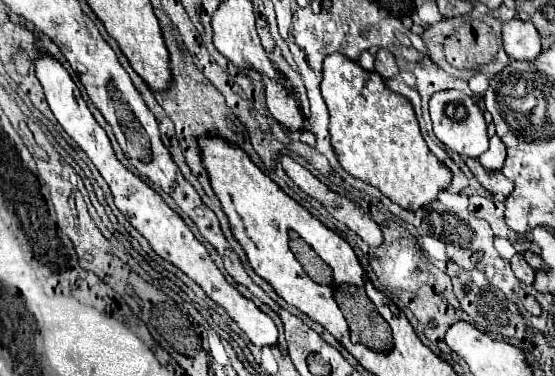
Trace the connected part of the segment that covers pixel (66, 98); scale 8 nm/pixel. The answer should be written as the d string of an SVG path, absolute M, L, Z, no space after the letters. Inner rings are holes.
M50 55L36 59L36 77L40 79L44 93L46 93L46 101L54 113L54 117L58 119L58 123L64 127L64 131L78 143L78 147L90 157L90 161L96 165L96 169L100 171L100 175L104 177L104 181L108 183L112 195L114 195L114 205L122 211L122 215L136 227L136 231L150 243L150 247L168 263L176 265L180 271L184 271L192 281L196 281L204 293L216 303L220 305L230 317L232 321L238 323L238 327L246 333L246 337L256 345L256 347L272 347L278 343L278 329L274 325L274 321L262 313L250 299L246 299L244 295L240 295L238 289L234 289L224 275L220 273L220 269L214 265L212 257L208 255L206 247L194 237L194 233L188 229L188 225L182 221L182 217L172 211L164 199L150 189L140 177L136 177L132 171L128 171L114 155L114 149L110 145L110 139L106 135L106 131L98 125L98 121L94 119L94 115L90 113L86 101L80 95L80 89L76 87L76 83L72 81L72 77L68 75L68 71Z

